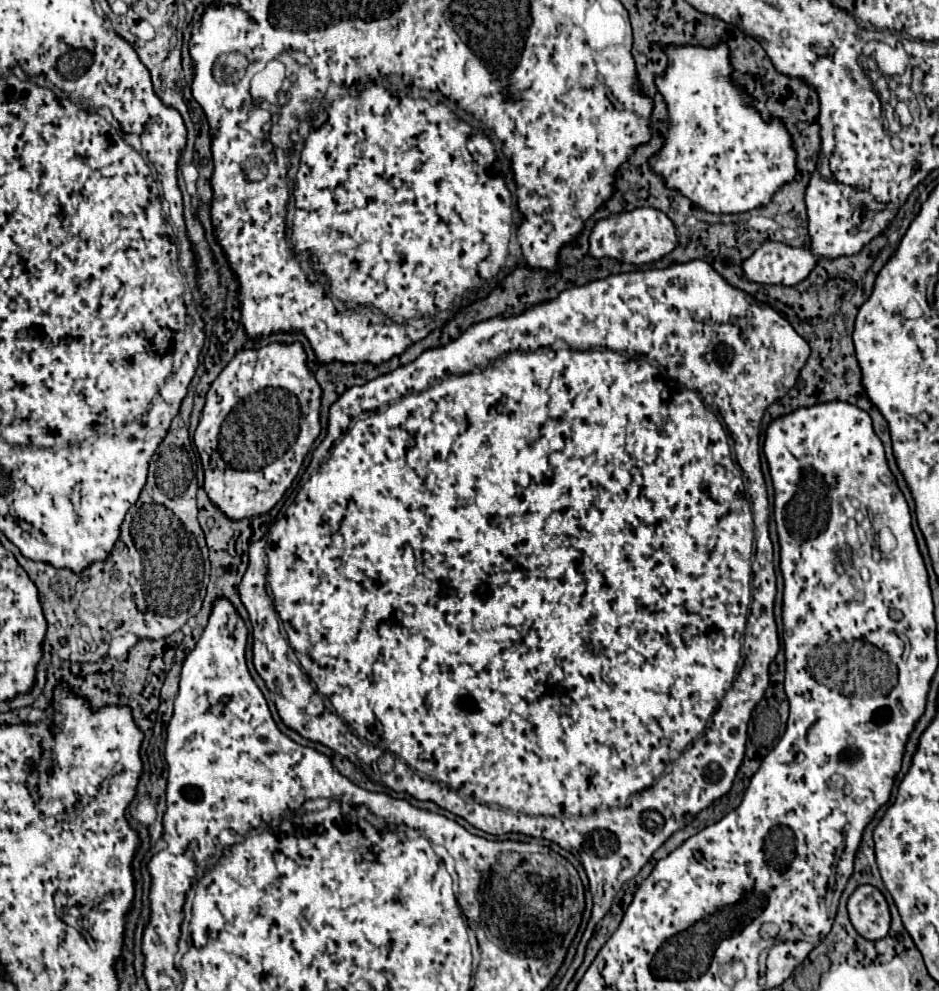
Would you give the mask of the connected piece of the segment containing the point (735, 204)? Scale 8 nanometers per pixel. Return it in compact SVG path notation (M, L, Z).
M726 41L712 47L662 45L662 49L670 67L664 75L656 77L656 89L662 93L668 107L668 135L660 151L648 159L650 169L662 177L668 189L682 193L700 209L716 215L744 213L768 205L774 193L796 175L796 149L784 121L776 117L764 121L752 105L754 97L732 81L730 47Z

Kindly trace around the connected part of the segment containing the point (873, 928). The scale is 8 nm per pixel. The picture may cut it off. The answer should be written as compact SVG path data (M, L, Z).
M860 885L848 899L852 927L870 941L886 937L890 929L890 909L884 895L872 885Z

